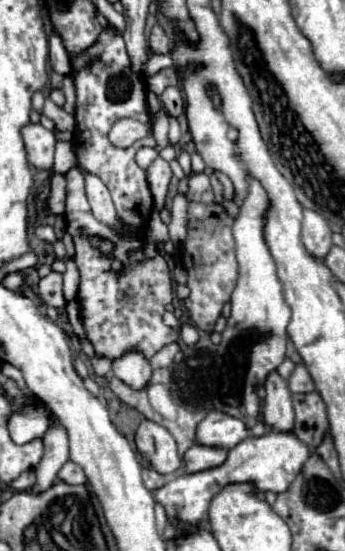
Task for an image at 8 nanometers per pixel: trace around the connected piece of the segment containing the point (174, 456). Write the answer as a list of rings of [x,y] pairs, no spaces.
[[[147,419],[141,421],[135,433],[135,447],[139,455],[149,463],[149,467],[163,475],[177,473],[183,467],[183,461],[177,453],[175,439],[165,427],[153,421],[147,421]]]

